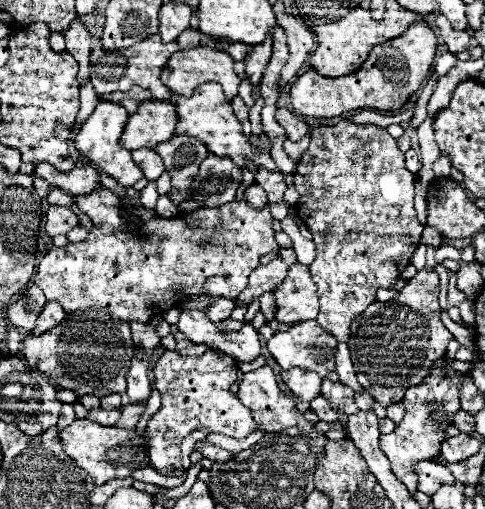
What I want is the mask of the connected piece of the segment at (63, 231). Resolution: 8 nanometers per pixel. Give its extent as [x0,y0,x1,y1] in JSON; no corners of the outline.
[46,205,80,237]

